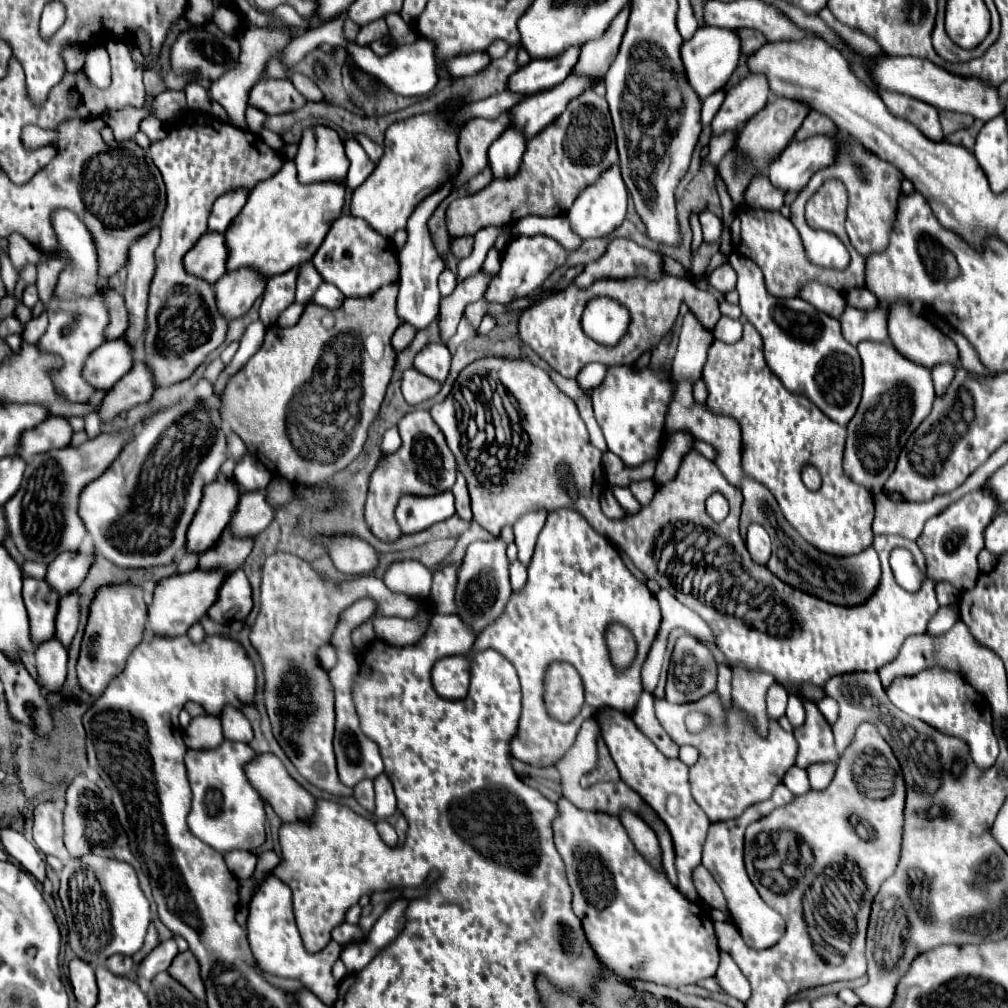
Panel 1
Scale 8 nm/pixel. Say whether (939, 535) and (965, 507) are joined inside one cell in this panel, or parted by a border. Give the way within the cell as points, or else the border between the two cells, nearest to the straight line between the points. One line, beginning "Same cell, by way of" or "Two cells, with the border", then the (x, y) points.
Same cell, by way of (941, 522)

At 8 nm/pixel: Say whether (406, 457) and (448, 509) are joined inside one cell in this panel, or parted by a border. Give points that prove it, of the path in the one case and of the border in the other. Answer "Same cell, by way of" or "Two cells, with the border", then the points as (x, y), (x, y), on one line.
Two cells, with the border (402, 534), (401, 528), (397, 525), (394, 518), (394, 512), (401, 495), (429, 496), (451, 490)

